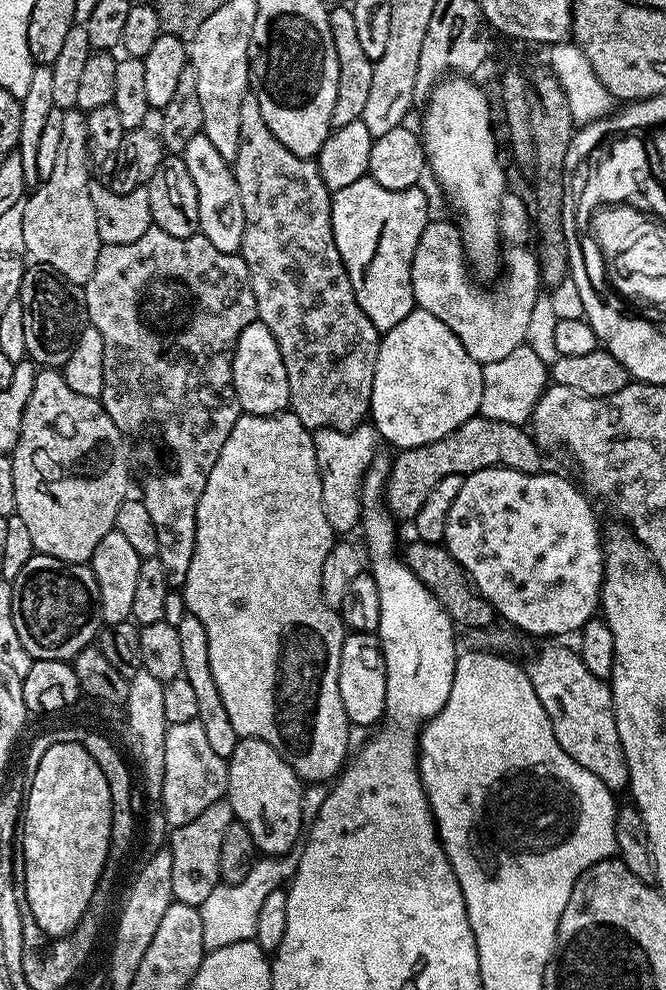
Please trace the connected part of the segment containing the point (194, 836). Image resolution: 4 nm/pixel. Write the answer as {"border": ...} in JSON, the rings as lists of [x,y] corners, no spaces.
{"border":[[[223,799],[214,802],[214,806],[206,806],[206,810],[202,810],[202,814],[194,818],[194,822],[186,822],[186,826],[171,829],[170,847],[174,862],[172,895],[175,903],[199,906],[206,902],[210,890],[214,890],[216,885],[221,883],[218,862],[222,859],[222,838],[232,823],[232,808],[227,799]]]}

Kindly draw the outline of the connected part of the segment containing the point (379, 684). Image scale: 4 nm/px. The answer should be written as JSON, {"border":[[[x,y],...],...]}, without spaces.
{"border":[[[353,631],[345,635],[342,658],[338,662],[338,694],[342,694],[342,706],[346,710],[349,725],[368,728],[371,724],[379,725],[385,719],[388,683],[379,635]]]}

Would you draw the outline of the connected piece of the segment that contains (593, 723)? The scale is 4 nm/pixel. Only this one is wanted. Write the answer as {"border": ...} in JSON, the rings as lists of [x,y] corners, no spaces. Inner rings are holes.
{"border":[[[548,642],[544,649],[526,664],[526,671],[530,682],[534,686],[534,694],[538,694],[538,702],[542,702],[542,710],[550,718],[554,726],[554,734],[558,738],[558,746],[578,762],[578,766],[586,766],[590,774],[594,774],[603,784],[613,790],[619,788],[627,789],[628,783],[628,763],[622,750],[622,742],[618,734],[618,722],[616,721],[616,711],[612,701],[611,687],[605,681],[594,678],[590,670],[586,670],[586,662],[582,662],[579,651],[563,648],[563,643]]]}

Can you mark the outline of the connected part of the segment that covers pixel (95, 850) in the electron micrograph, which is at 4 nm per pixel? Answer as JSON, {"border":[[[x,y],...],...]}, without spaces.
{"border":[[[58,742],[57,745],[46,750],[42,760],[38,762],[37,768],[30,774],[30,780],[26,784],[26,799],[23,801],[22,807],[22,825],[24,824],[24,888],[22,884],[22,900],[23,903],[30,906],[30,914],[34,914],[34,922],[38,922],[38,926],[46,935],[50,938],[69,936],[78,926],[82,914],[86,914],[86,910],[90,906],[90,898],[100,881],[100,875],[103,874],[106,865],[109,863],[108,841],[112,838],[110,786],[106,782],[106,774],[102,774],[102,770],[98,766],[98,762],[94,762],[94,758],[90,758],[87,750],[76,742]]]}

